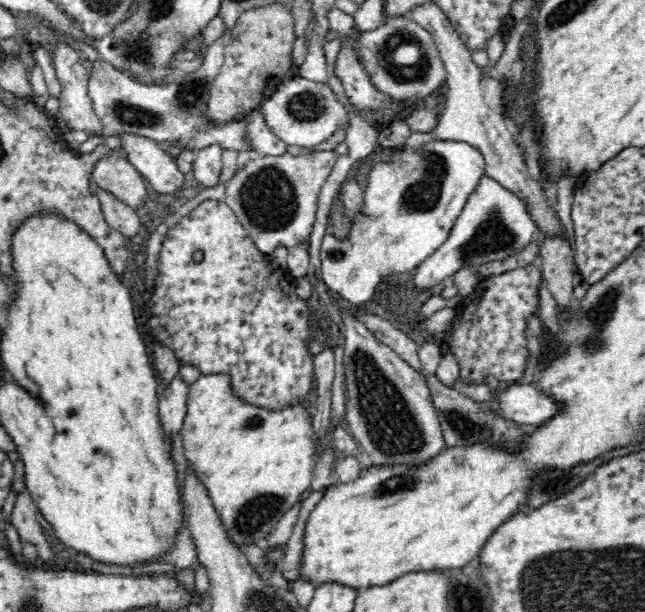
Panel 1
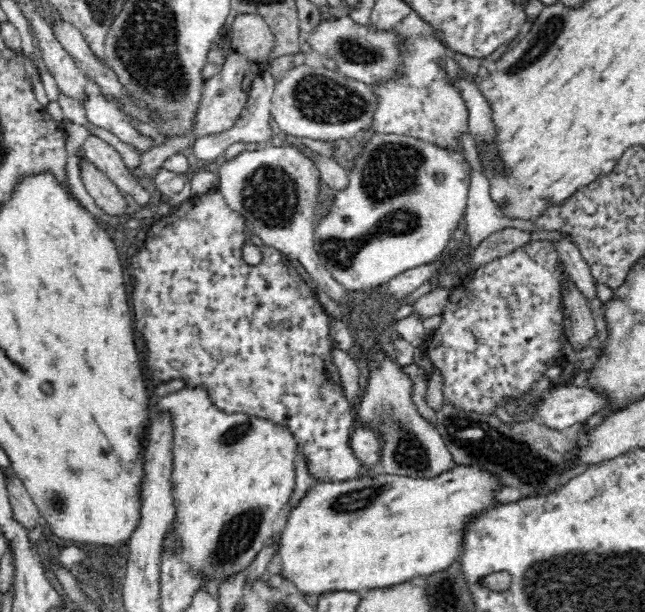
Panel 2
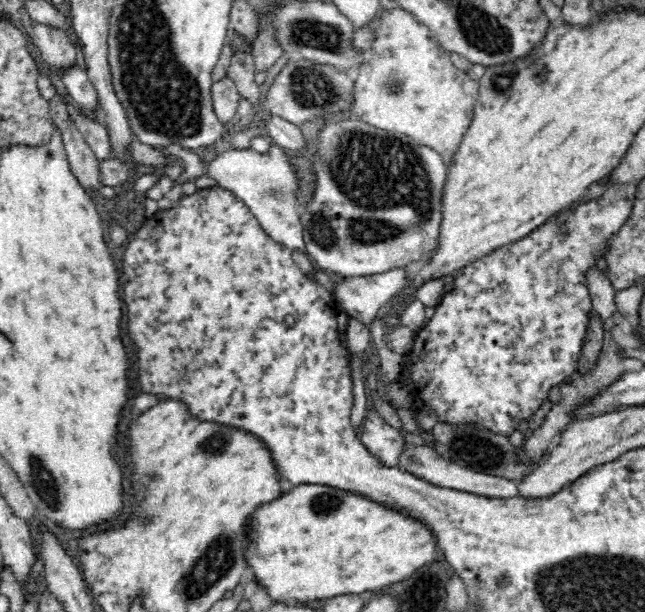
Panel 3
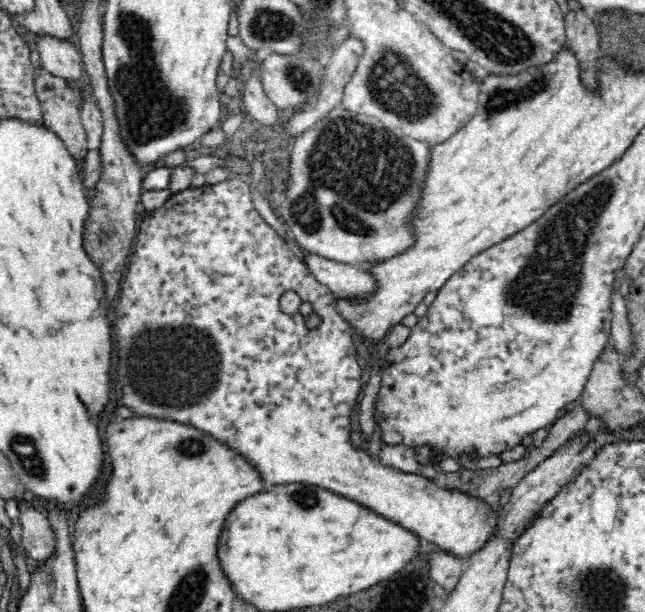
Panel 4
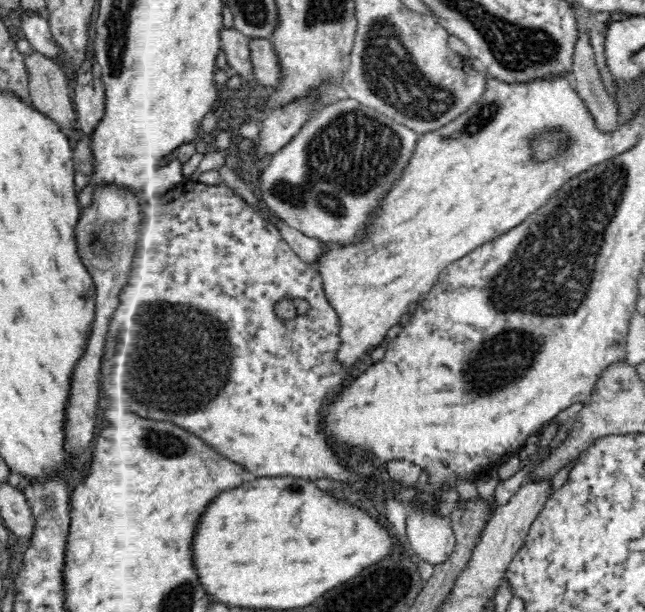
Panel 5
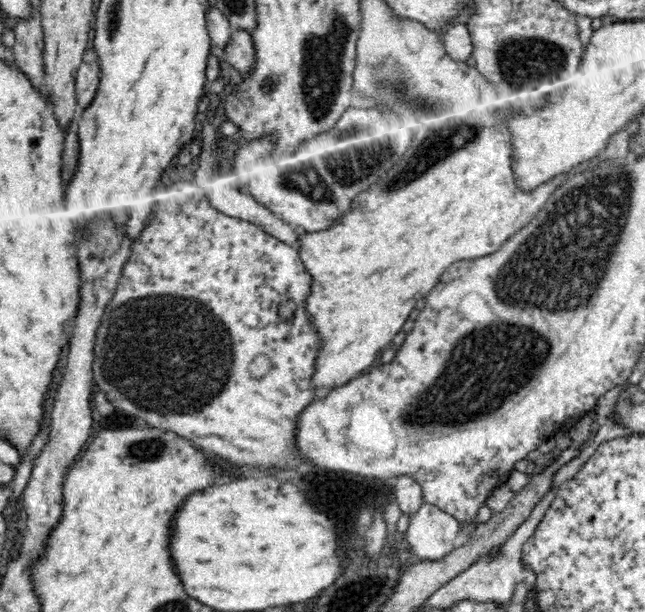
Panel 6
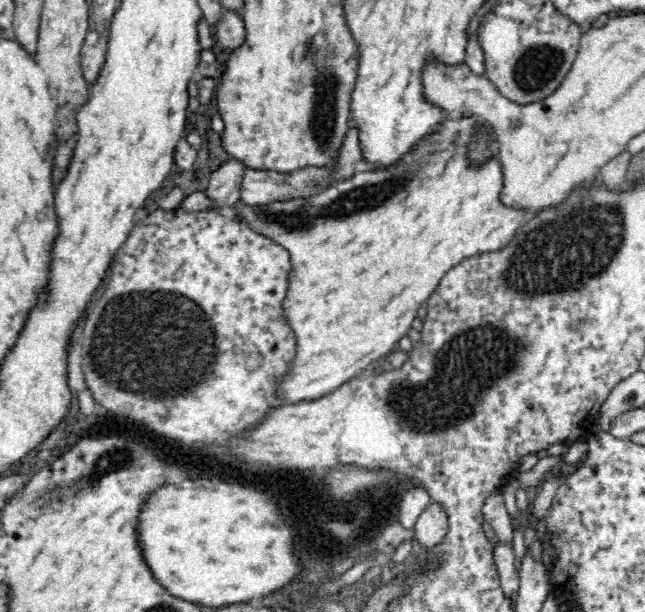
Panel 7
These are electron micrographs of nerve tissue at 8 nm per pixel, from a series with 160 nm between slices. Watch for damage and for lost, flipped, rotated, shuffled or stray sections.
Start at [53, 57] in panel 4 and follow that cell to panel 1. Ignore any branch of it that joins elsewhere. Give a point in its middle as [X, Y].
[145, 155]

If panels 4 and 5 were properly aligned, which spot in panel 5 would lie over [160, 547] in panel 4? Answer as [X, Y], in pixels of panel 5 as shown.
[160, 543]

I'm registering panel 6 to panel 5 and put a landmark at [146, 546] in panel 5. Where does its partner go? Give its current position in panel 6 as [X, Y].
[149, 549]

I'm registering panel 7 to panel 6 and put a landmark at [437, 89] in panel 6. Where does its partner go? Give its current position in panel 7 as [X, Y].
[440, 88]

